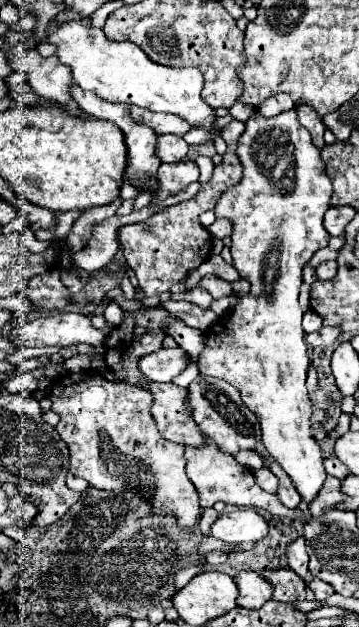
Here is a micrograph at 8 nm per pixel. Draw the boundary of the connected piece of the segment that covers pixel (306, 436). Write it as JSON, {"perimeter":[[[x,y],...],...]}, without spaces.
{"perimeter":[[[294,109],[284,111],[276,117],[252,115],[246,121],[246,131],[238,139],[236,151],[242,163],[242,181],[230,187],[214,211],[216,217],[226,217],[234,223],[232,231],[232,257],[238,273],[252,283],[248,297],[242,297],[232,315],[224,321],[214,323],[206,331],[206,347],[200,355],[200,373],[224,379],[236,387],[242,395],[244,405],[256,415],[262,427],[262,441],[272,459],[276,459],[282,469],[292,479],[302,501],[310,505],[320,493],[326,481],[324,451],[310,431],[312,403],[306,391],[306,371],[310,365],[306,333],[302,329],[304,311],[298,307],[298,291],[302,285],[302,269],[308,259],[322,247],[328,245],[330,233],[324,229],[324,213],[330,207],[332,183],[326,179],[324,163],[320,159],[320,149],[312,143],[310,133],[298,123]]]}

